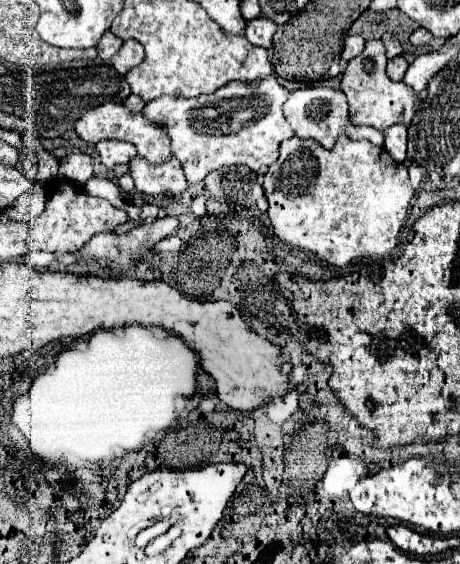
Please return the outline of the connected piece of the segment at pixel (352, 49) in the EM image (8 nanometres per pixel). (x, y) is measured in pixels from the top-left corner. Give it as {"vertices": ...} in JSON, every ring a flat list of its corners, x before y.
{"vertices":[[349,35,349,37,345,37,345,49,343,49,343,55,341,55,343,61,347,63,347,61,355,59,363,51,363,47,365,47,365,39,361,35]]}

